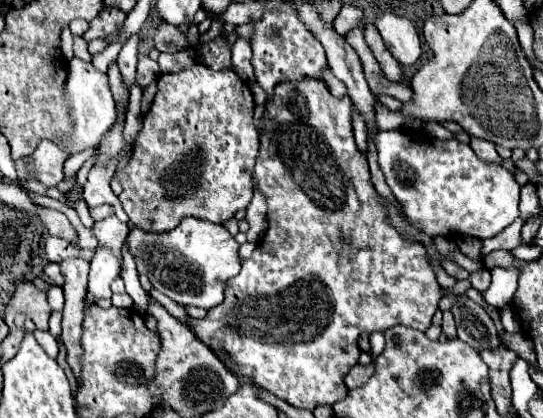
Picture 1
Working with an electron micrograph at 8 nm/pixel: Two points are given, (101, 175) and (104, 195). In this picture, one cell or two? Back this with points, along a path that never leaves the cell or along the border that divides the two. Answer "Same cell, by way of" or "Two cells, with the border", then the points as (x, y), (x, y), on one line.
Same cell, by way of (101, 185)

